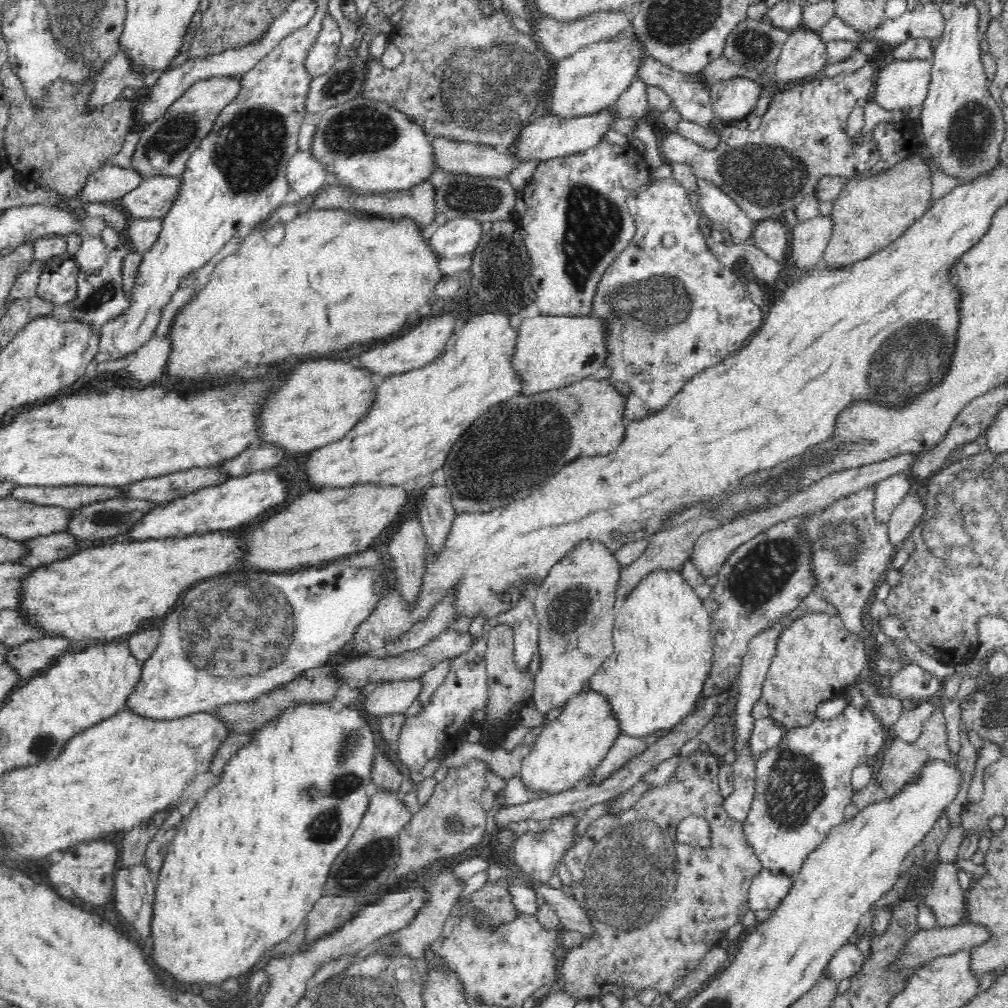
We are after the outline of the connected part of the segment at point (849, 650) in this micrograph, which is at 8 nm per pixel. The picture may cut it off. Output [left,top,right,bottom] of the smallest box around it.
[758,614,869,734]

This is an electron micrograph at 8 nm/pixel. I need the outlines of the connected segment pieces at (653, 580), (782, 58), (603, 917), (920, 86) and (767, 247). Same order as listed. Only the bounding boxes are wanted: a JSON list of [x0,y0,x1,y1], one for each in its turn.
[[584,570,713,739],[772,28,827,87],[558,750,764,1004],[871,58,931,112],[754,218,789,266]]

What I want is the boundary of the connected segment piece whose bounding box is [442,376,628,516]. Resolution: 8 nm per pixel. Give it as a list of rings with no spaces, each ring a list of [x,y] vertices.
[[[586,377],[564,388],[526,393],[495,404],[452,447],[442,468],[446,487],[456,516],[490,514],[498,508],[519,502],[548,480],[565,465],[580,456],[608,453],[619,447],[627,435],[627,396],[612,383],[611,377],[597,380]]]

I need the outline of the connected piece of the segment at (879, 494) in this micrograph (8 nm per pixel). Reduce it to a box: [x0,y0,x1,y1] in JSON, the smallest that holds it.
[872,474,914,525]

